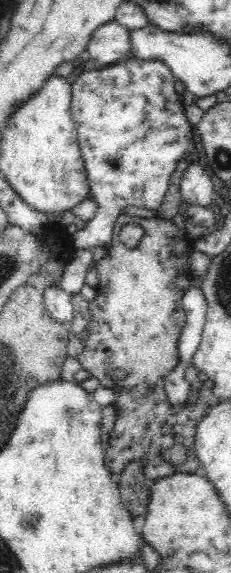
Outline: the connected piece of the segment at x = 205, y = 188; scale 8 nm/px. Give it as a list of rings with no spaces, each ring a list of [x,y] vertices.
[[[192,161],[184,171],[179,189],[182,199],[189,205],[207,207],[215,196],[212,180],[198,161]]]

